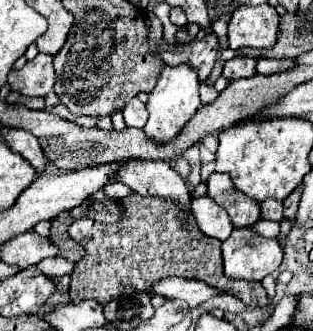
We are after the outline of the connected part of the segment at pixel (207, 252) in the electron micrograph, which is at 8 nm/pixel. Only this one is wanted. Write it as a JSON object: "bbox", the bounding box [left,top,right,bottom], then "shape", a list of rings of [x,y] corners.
{"bbox":[70,193,268,307],"shape":[[[132,193],[120,201],[124,217],[118,223],[106,225],[92,219],[78,219],[70,225],[70,237],[78,241],[86,255],[76,263],[70,281],[70,299],[80,303],[84,299],[96,299],[100,305],[110,303],[120,289],[134,287],[146,291],[152,283],[164,277],[196,279],[216,289],[242,299],[250,307],[264,307],[268,303],[262,283],[236,283],[224,279],[222,273],[222,241],[206,237],[190,213],[188,225],[180,223],[180,211],[172,201],[156,197],[142,197]]]}

